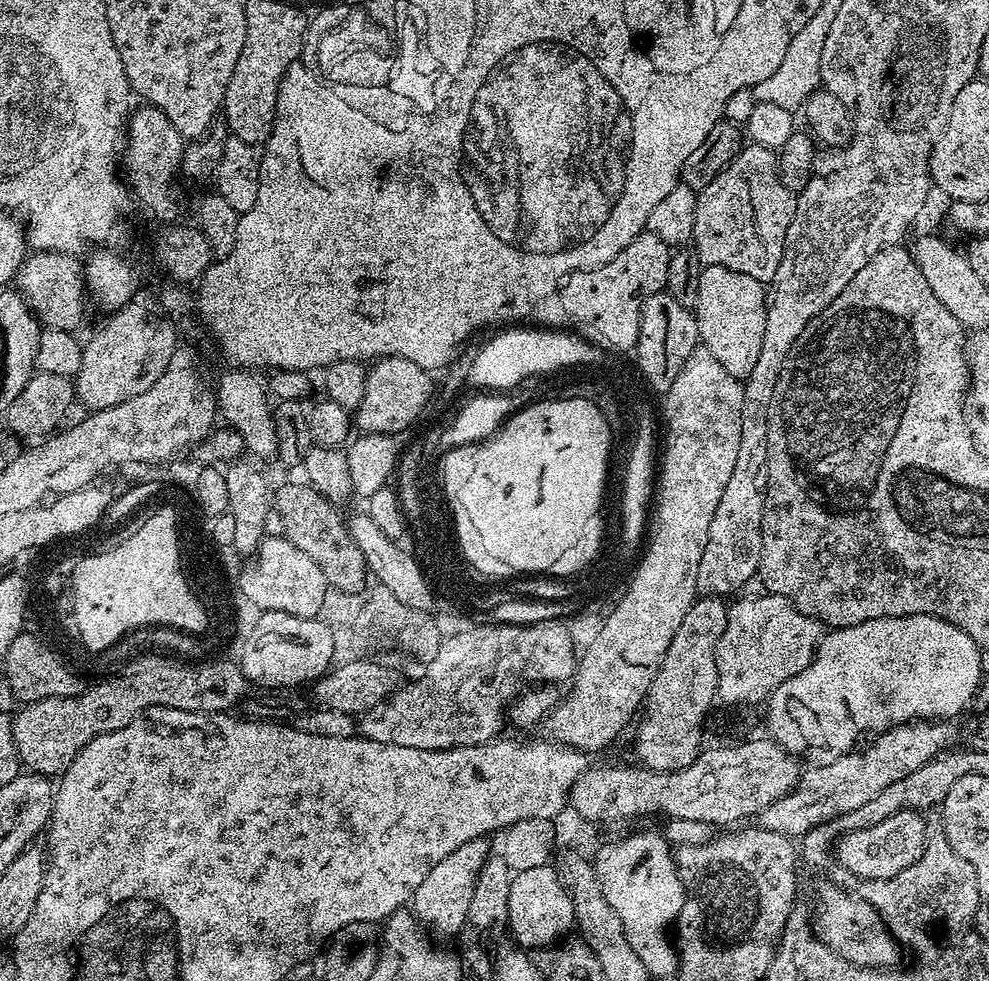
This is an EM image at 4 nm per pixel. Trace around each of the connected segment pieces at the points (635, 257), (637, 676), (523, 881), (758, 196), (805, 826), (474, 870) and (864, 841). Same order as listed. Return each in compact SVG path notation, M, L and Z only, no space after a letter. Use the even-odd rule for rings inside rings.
M643 231L618 258L587 272L574 272L559 289L560 308L588 340L604 340L615 348L636 347L642 306L655 292L665 291L670 245L650 231Z
M702 346L696 347L694 351L690 354L690 358L686 358L686 362L682 365L682 370L678 370L678 374L674 378L674 382L670 382L670 386L668 387L667 392L674 392L674 404L672 404L672 408L662 408L662 410L672 410L674 414L662 414L662 455L659 457L658 460L658 483L655 485L655 495L654 495L654 515L651 517L647 533L651 537L654 538L654 544L652 546L652 551L648 553L648 558L644 561L643 567L640 568L640 573L636 578L636 583L632 585L631 592L628 592L627 599L624 600L624 603L620 605L620 608L617 608L612 605L615 609L615 615L611 616L610 618L604 616L602 620L602 626L600 628L600 633L597 634L596 637L593 638L592 641L588 644L588 649L585 652L582 652L582 655L579 657L578 663L576 665L576 671L574 675L571 677L570 685L572 684L572 689L569 690L568 696L567 692L566 695L561 699L560 703L556 705L555 708L552 709L551 712L548 713L547 716L544 717L542 721L542 728L545 728L547 739L558 743L558 744L569 744L571 748L577 748L579 752L583 752L585 754L593 754L592 752L600 752L603 748L608 748L611 746L612 743L615 742L616 739L619 738L620 735L624 732L624 727L627 726L628 723L631 725L633 723L632 715L639 713L641 711L642 705L647 701L648 698L648 691L650 690L650 686L654 682L654 674L658 674L658 670L662 666L662 658L666 658L666 649L670 646L670 641L673 640L675 632L678 630L679 624L682 622L682 618L686 618L686 610L690 610L690 606L694 601L698 598L698 566L702 562L702 550L706 550L706 538L710 534L710 521L714 518L714 510L718 510L718 502L722 498L722 490L726 490L726 482L730 482L730 473L734 470L734 462L738 459L738 442L742 442L742 398L744 397L744 385L741 381L738 381L734 378L734 374L728 373L724 369L724 367L716 361L714 358L714 354L710 354L710 350L706 350Z
M551 863L534 870L515 873L510 886L508 903L508 930L513 940L525 950L547 948L569 935L576 923L572 899L560 881L559 871ZM568 932L568 933L567 933Z
M753 142L745 143L740 153L712 179L710 186L699 189L691 243L702 265L726 266L726 270L750 274L750 278L763 285L767 285L774 278L774 274L778 274L778 266L784 257L786 230L790 230L790 222L794 218L796 196L789 188L782 186L776 158L777 153L773 149Z
M912 721L909 724L900 724L898 727L879 733L873 739L875 741L864 750L862 750L863 748L853 750L829 764L817 764L809 767L801 775L800 783L791 792L787 792L785 796L778 798L778 802L772 802L766 810L760 812L759 827L774 830L783 836L802 838L819 824L858 810L860 806L881 794L890 784L916 772L934 757L945 753L952 746L950 744L956 736L958 738L958 730L956 734L954 725L955 723L949 721Z
M481 838L466 842L466 846L458 846L454 854L446 854L446 858L442 858L442 862L438 862L438 866L426 874L426 878L422 878L422 883L418 885L418 890L414 890L410 911L429 933L437 937L455 937L463 929L476 879L490 855L488 843L487 839Z
M903 811L886 818L869 829L845 833L836 844L835 854L841 864L863 880L894 878L914 862L918 862L928 838L929 825L919 811Z

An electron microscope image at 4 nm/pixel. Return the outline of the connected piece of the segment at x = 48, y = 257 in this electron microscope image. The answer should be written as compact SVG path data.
M33 251L24 258L14 279L15 287L26 303L32 308L37 320L46 328L57 328L72 332L84 320L84 296L86 300L86 281L84 279L84 264L71 252L38 252Z

